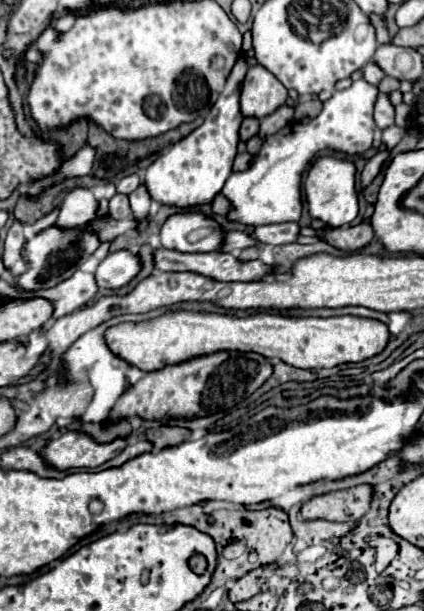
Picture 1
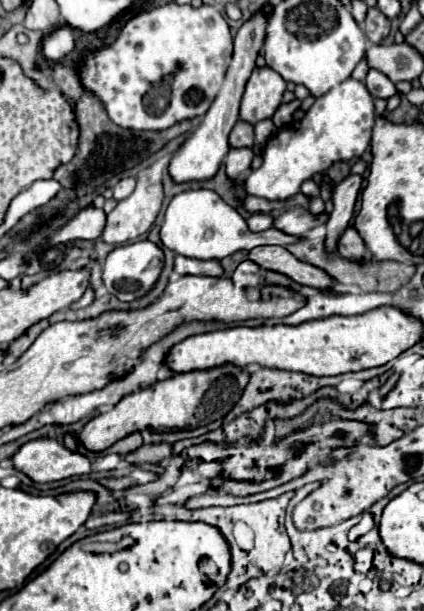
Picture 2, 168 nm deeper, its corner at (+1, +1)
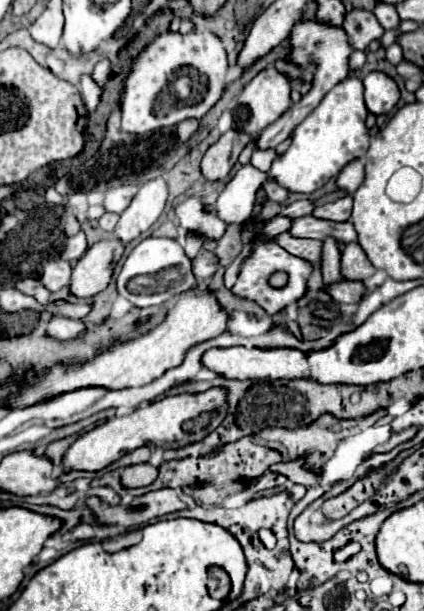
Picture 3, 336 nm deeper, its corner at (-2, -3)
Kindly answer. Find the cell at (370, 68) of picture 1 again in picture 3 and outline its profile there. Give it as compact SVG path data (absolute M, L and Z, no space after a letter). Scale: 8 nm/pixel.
M371 72L363 80L365 84L365 104L367 110L375 116L389 114L397 100L399 100L399 88L397 84L383 72Z

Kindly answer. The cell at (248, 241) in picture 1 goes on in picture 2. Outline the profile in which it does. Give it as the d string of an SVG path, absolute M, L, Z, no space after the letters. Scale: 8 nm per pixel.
M252 214L248 218L248 228L250 232L264 232L272 228L272 216L270 214Z

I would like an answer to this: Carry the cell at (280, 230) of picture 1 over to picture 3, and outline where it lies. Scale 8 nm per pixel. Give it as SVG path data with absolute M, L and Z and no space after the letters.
M341 196L335 202L327 202L323 206L319 206L313 216L317 218L325 218L325 220L337 220L337 222L345 222L351 216L351 208L353 208L353 198L351 196Z

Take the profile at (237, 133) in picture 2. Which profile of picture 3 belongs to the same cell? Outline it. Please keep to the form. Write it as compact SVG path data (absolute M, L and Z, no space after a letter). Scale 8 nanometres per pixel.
M229 130L225 132L203 156L201 172L207 182L221 182L229 176L231 168L235 166L239 152L251 142L249 134Z

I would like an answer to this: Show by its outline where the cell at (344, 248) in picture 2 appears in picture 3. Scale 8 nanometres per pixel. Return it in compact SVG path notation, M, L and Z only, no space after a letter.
M357 242L345 246L341 254L341 274L345 280L367 280L375 274L375 266L367 260L363 248Z

